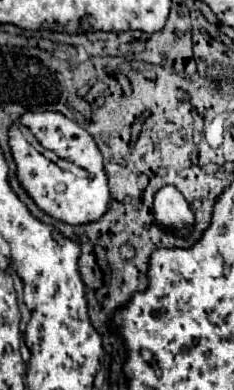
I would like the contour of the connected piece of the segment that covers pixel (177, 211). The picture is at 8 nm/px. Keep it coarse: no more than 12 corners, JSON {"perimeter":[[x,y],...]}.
{"perimeter":[[175,186],[155,194],[155,222],[179,238],[195,214]]}

